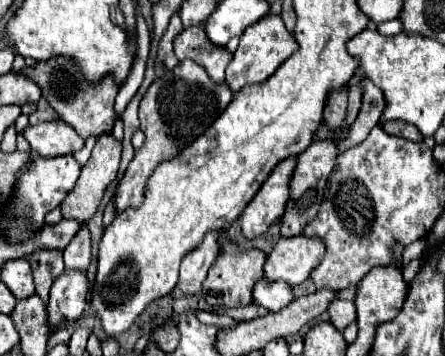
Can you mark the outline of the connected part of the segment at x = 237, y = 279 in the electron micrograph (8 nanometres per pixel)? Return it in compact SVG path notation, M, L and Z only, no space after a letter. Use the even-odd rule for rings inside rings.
M222 235L220 255L216 259L216 265L212 265L212 271L208 273L204 287L202 287L204 299L212 307L226 307L226 309L246 307L246 305L254 303L252 289L254 289L256 281L260 281L264 277L264 261L266 261L266 255L260 249L238 251L238 247L234 243L230 243L226 235Z

